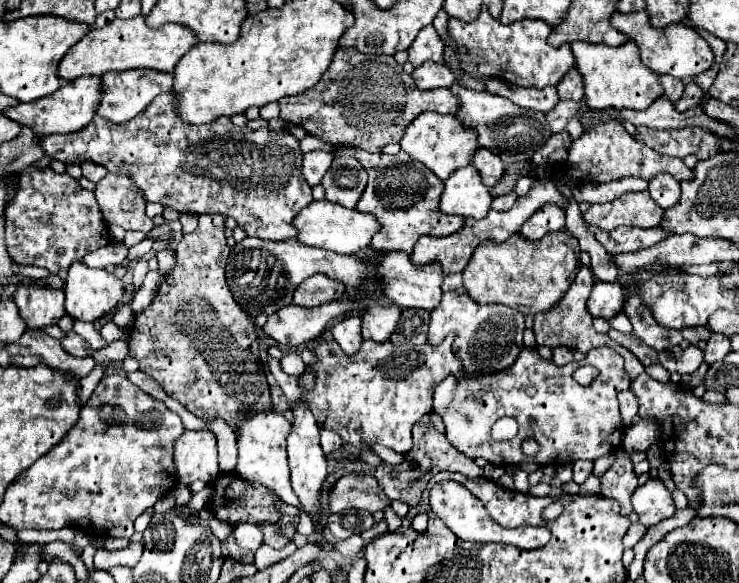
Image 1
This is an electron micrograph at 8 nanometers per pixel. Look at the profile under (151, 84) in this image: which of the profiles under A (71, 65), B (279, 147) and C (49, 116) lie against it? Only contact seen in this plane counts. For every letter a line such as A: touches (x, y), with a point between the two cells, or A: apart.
A: touches (138, 68)
B: touches (135, 115)
C: touches (100, 95)

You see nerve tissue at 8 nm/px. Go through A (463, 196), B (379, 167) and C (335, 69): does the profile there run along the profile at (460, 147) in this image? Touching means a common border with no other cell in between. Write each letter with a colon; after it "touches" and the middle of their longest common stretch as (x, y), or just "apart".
A: touches (456, 170)
B: touches (422, 164)
C: touches (417, 116)

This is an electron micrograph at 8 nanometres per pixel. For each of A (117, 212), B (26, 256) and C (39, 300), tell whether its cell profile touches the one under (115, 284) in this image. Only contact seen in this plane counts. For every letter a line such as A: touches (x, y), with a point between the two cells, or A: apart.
A: apart
B: touches (74, 262)
C: touches (64, 301)

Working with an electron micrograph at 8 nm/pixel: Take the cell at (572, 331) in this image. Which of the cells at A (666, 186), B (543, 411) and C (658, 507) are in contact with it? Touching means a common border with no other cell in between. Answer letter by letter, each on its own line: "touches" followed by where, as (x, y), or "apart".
A: apart
B: touches (618, 353)
C: apart

